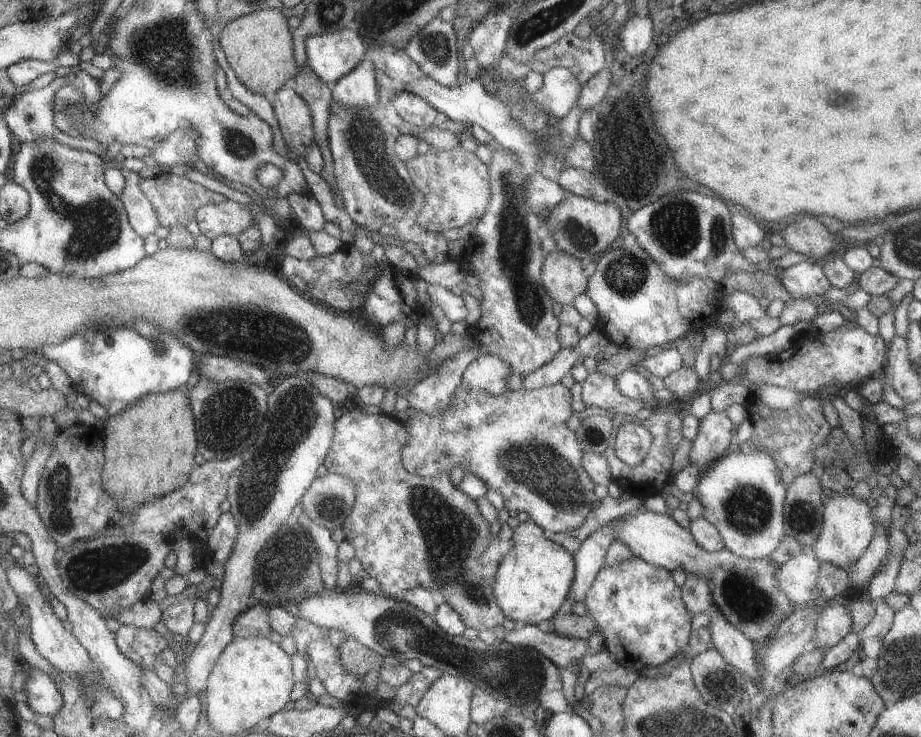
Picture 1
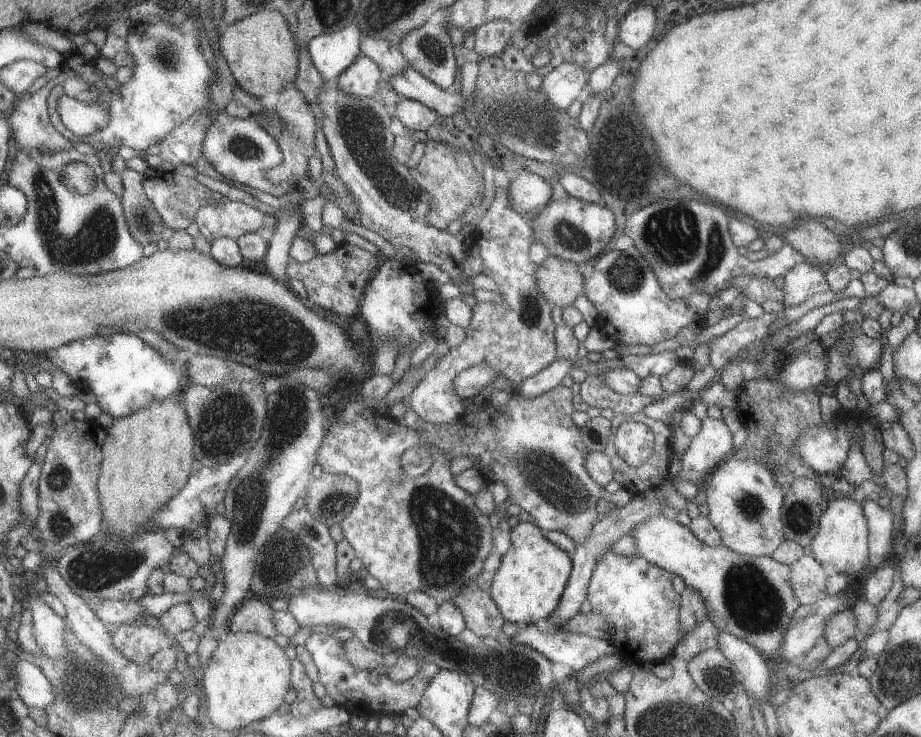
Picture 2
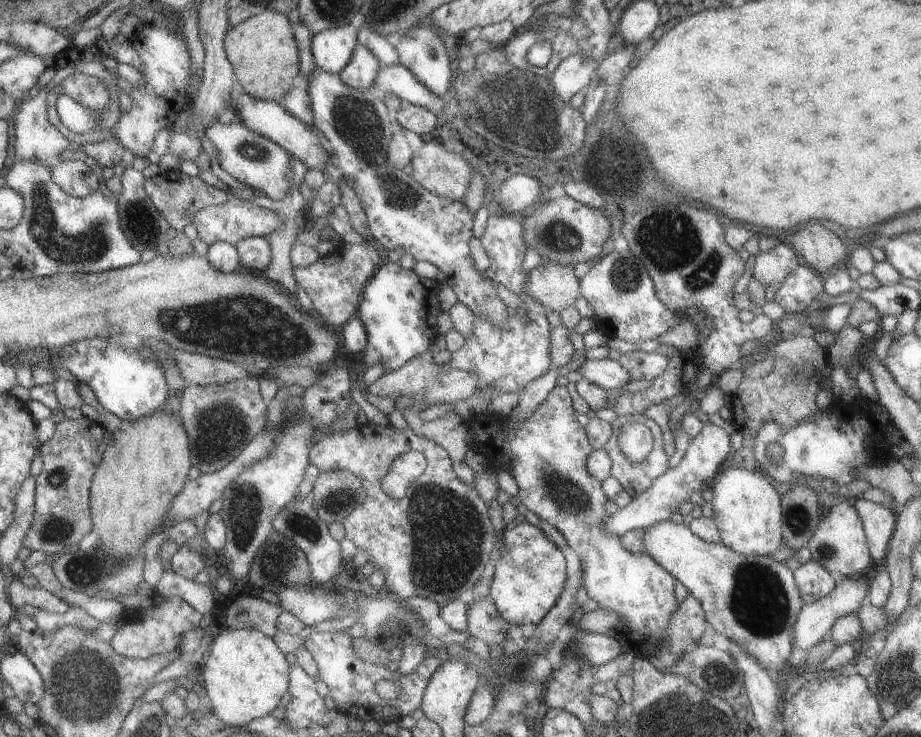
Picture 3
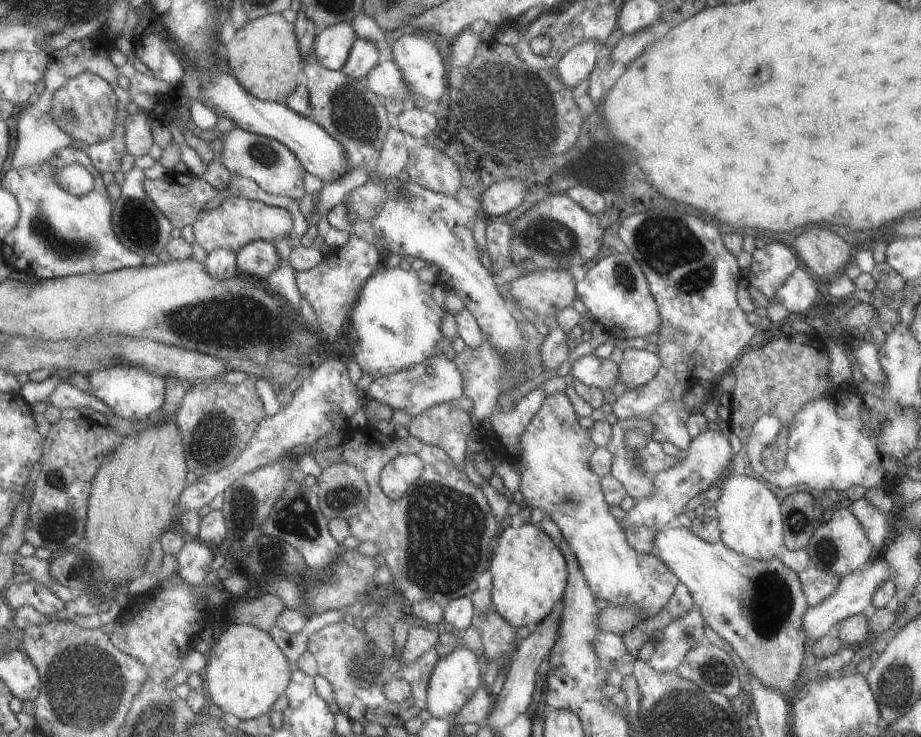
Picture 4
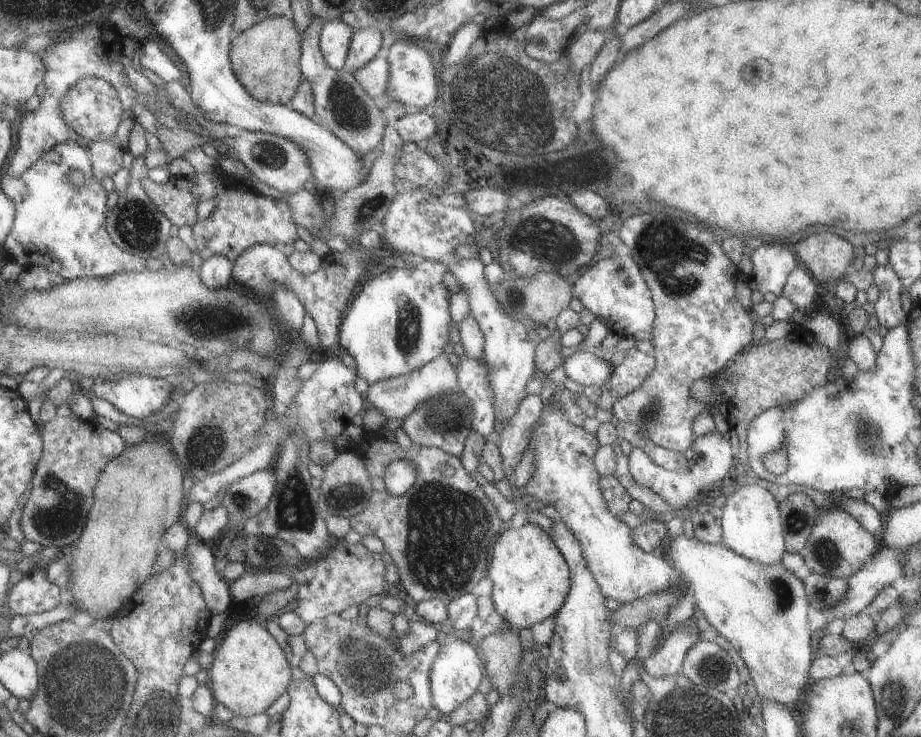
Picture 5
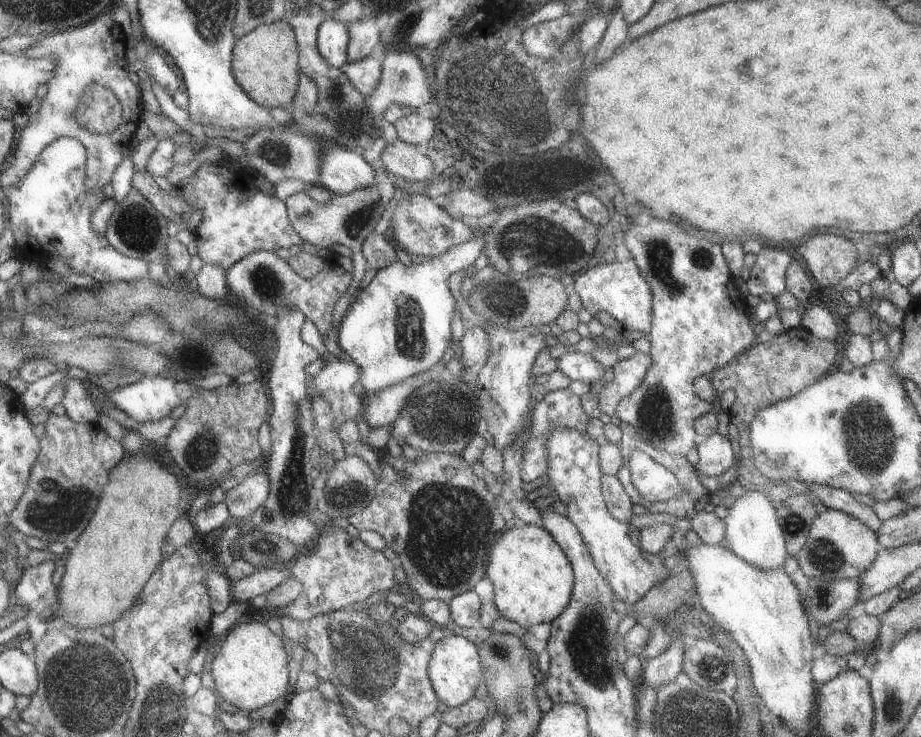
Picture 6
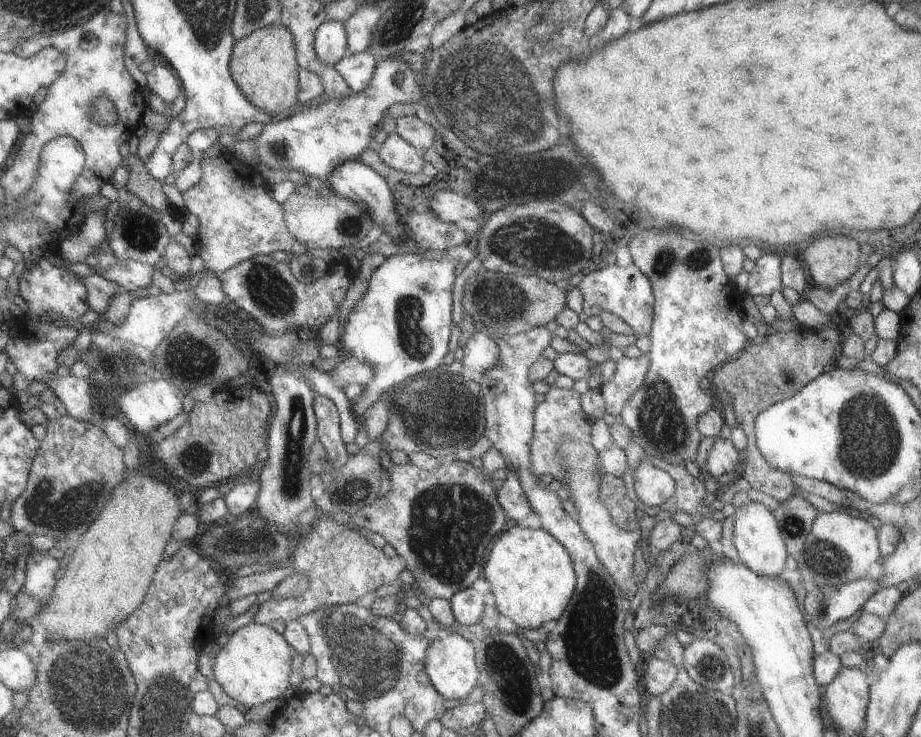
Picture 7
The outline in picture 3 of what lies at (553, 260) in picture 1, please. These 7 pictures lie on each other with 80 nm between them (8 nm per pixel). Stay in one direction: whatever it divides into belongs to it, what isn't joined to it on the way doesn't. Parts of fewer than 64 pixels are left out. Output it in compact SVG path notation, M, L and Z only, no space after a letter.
M539 262L526 274L526 279L522 284L522 292L533 298L545 310L559 312L562 308L568 307L578 297L579 280L573 273L573 267L566 267L555 263Z

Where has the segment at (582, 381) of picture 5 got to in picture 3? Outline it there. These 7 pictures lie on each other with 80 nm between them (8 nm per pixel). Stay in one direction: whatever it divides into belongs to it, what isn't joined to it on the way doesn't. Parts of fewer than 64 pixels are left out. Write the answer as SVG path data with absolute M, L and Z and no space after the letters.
M608 357L588 360L580 364L578 371L582 378L595 386L609 389L621 388L629 382L625 369L617 362Z

